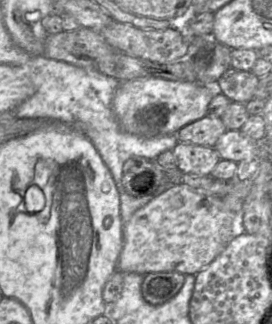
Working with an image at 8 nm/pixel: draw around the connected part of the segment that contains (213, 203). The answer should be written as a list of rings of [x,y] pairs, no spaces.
[[[176,184],[165,190],[163,193],[155,197],[145,206],[139,208],[130,218],[128,222],[123,224],[123,248],[117,260],[117,270],[122,273],[139,273],[146,275],[152,272],[179,272],[183,275],[196,275],[199,271],[207,267],[226,247],[230,240],[244,232],[239,227],[239,215],[227,209],[222,199],[217,196],[205,195],[195,189],[190,188],[186,184]]]

